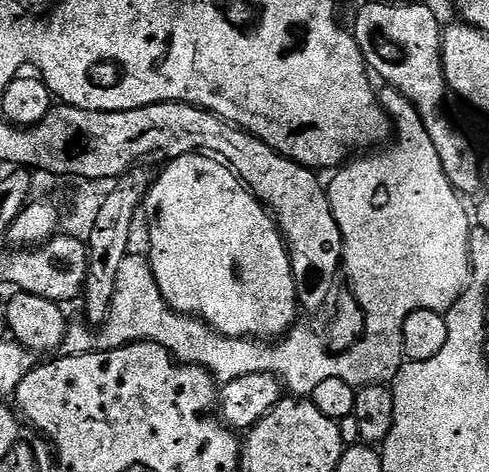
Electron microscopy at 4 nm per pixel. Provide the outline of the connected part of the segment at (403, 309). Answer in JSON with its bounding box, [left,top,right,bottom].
[59,89,471,397]

